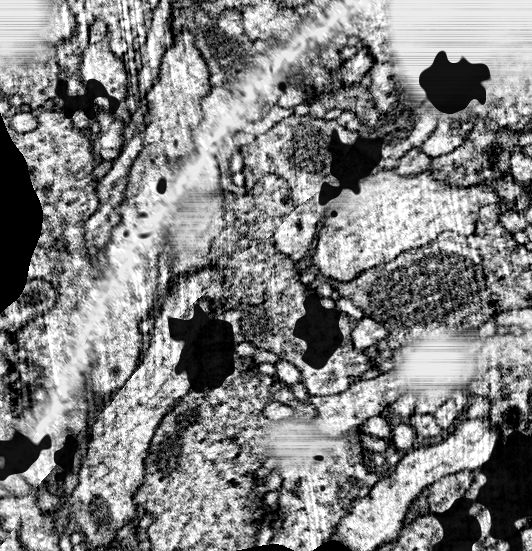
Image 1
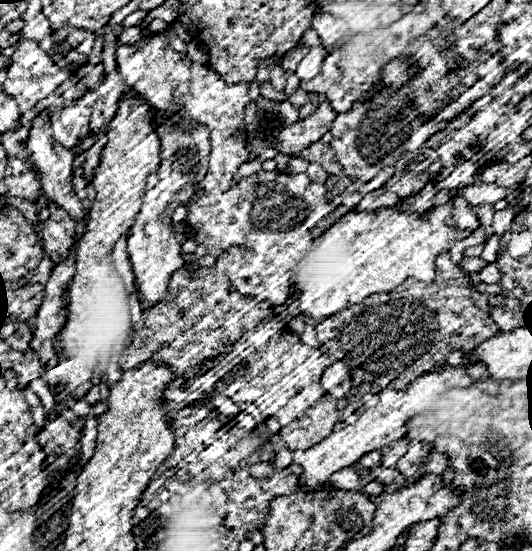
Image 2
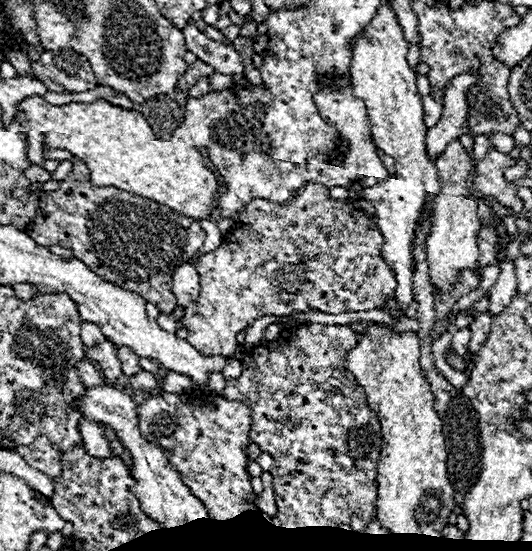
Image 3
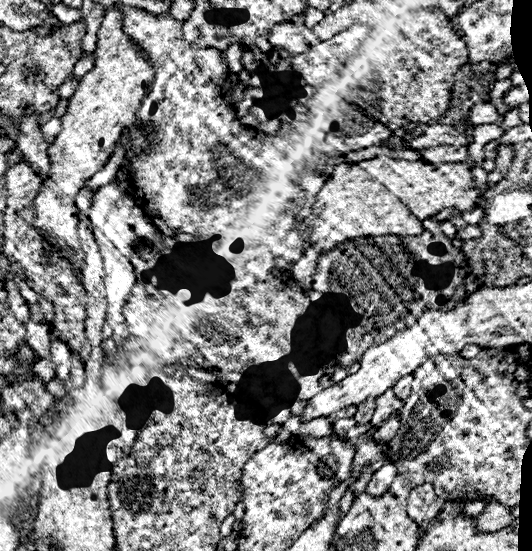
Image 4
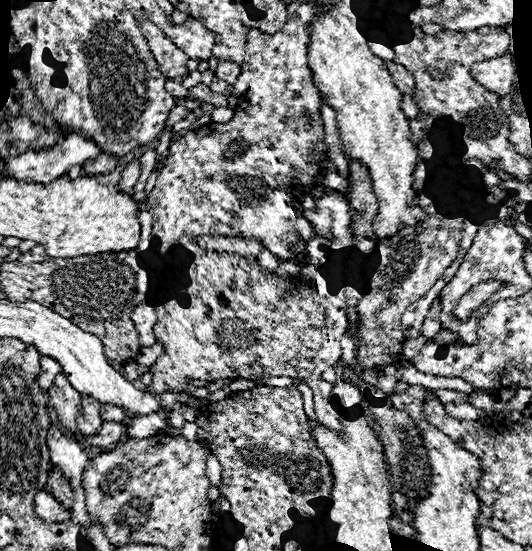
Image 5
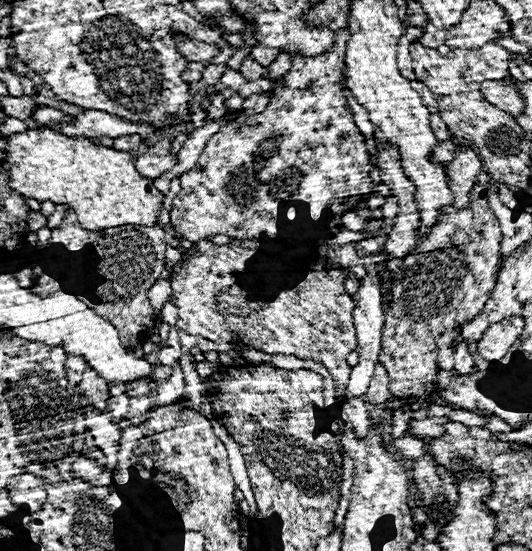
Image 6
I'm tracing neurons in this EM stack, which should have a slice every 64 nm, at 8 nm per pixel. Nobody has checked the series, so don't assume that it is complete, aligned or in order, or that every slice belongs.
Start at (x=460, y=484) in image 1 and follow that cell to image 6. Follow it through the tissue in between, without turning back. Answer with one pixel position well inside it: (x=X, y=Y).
(x=84, y=468)

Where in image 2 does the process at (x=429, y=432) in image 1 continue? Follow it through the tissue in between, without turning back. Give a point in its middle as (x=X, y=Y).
(x=392, y=476)

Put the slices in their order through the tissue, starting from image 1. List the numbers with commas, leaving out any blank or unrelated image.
1, 2, 3, 4, 5, 6

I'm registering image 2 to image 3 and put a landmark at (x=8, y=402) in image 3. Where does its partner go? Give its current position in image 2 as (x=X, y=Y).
(x=507, y=502)

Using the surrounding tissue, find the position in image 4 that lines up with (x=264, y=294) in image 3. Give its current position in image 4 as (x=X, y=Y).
(x=246, y=347)

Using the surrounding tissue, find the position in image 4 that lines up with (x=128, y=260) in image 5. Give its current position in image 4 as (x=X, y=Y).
(x=332, y=250)

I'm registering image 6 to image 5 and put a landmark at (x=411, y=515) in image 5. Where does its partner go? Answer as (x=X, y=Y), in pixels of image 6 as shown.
(x=435, y=537)

